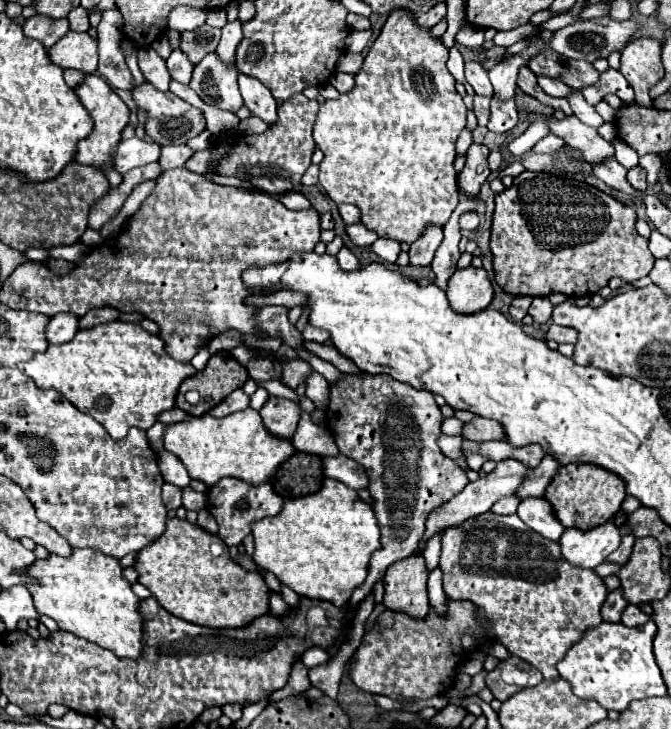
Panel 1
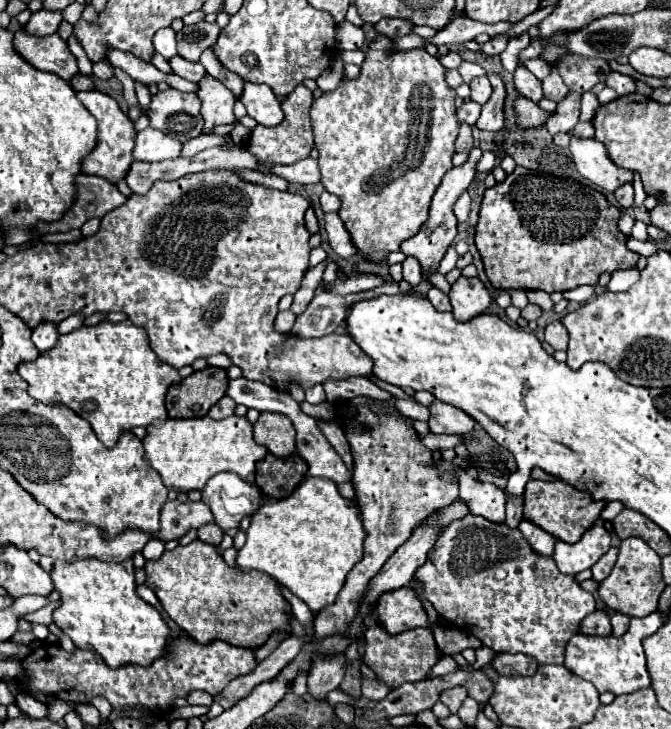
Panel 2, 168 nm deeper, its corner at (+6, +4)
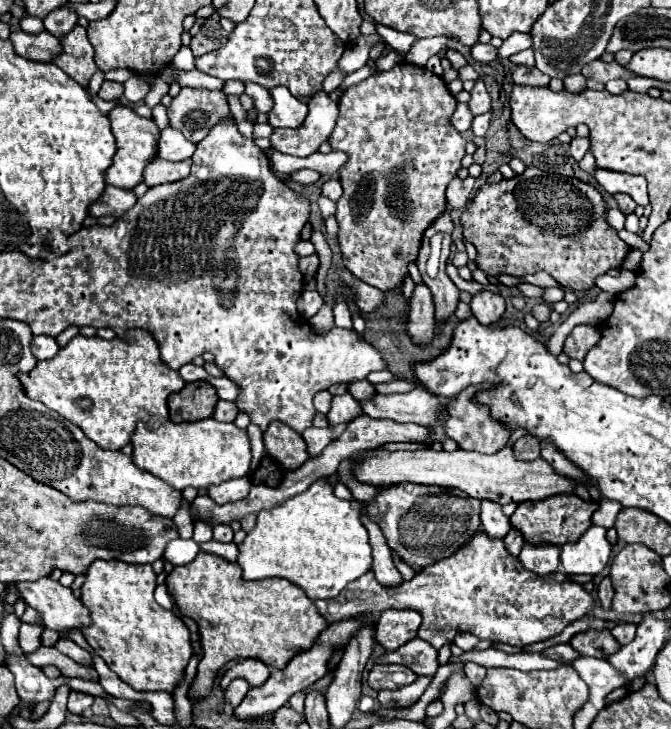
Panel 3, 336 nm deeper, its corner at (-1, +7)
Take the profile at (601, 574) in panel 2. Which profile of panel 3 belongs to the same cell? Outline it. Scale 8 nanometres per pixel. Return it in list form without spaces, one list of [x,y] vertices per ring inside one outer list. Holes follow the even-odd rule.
[[[605,576],[599,586],[597,586],[597,594],[599,594],[599,602],[603,610],[611,610],[611,600],[613,600],[613,588],[611,588],[611,580],[609,576]]]

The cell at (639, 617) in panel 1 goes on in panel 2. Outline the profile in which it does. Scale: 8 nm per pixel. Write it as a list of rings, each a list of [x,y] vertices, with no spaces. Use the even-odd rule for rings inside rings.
[[[612,613],[612,633],[614,635],[622,635],[624,631],[628,631],[628,625],[630,625],[630,617],[626,613]]]

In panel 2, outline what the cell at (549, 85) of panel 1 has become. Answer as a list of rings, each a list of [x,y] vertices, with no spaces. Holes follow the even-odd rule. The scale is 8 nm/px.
[[[528,59],[528,63],[524,63],[524,67],[530,71],[530,73],[534,73],[540,81],[542,79],[546,79],[548,77],[548,71],[550,71],[550,65],[544,61],[544,59]]]

